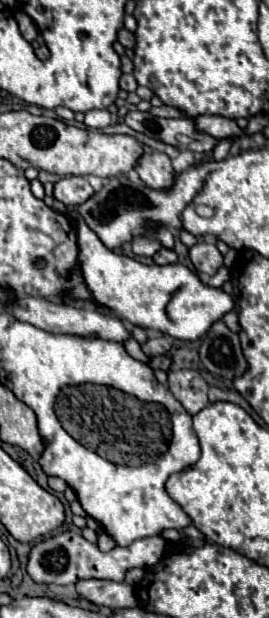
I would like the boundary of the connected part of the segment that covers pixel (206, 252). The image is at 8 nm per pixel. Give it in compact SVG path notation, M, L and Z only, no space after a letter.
M200 241L190 249L190 261L198 273L212 277L212 275L216 275L216 271L222 265L222 255L216 249L216 245Z

